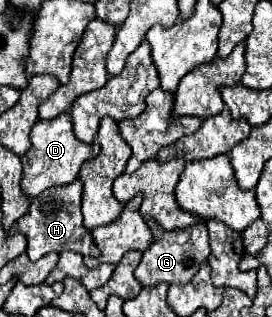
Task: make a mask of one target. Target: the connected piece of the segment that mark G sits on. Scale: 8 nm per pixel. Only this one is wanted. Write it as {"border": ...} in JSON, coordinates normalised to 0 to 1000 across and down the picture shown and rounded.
{"border":[[[529,685],[537,710],[551,716],[566,760],[544,792],[529,792],[515,836],[500,842],[493,868],[515,886],[522,905],[574,905],[588,893],[662,893],[684,899],[699,880],[728,861],[735,836],[765,823],[772,804],[772,773],[765,773],[765,722],[757,703],[713,703],[691,722],[654,722],[654,729],[596,729],[588,710],[559,685]]]}

